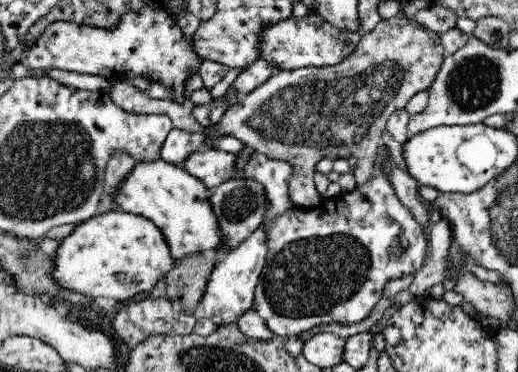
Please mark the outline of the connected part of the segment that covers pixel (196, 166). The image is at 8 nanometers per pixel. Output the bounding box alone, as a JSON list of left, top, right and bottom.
[181,150,239,189]

